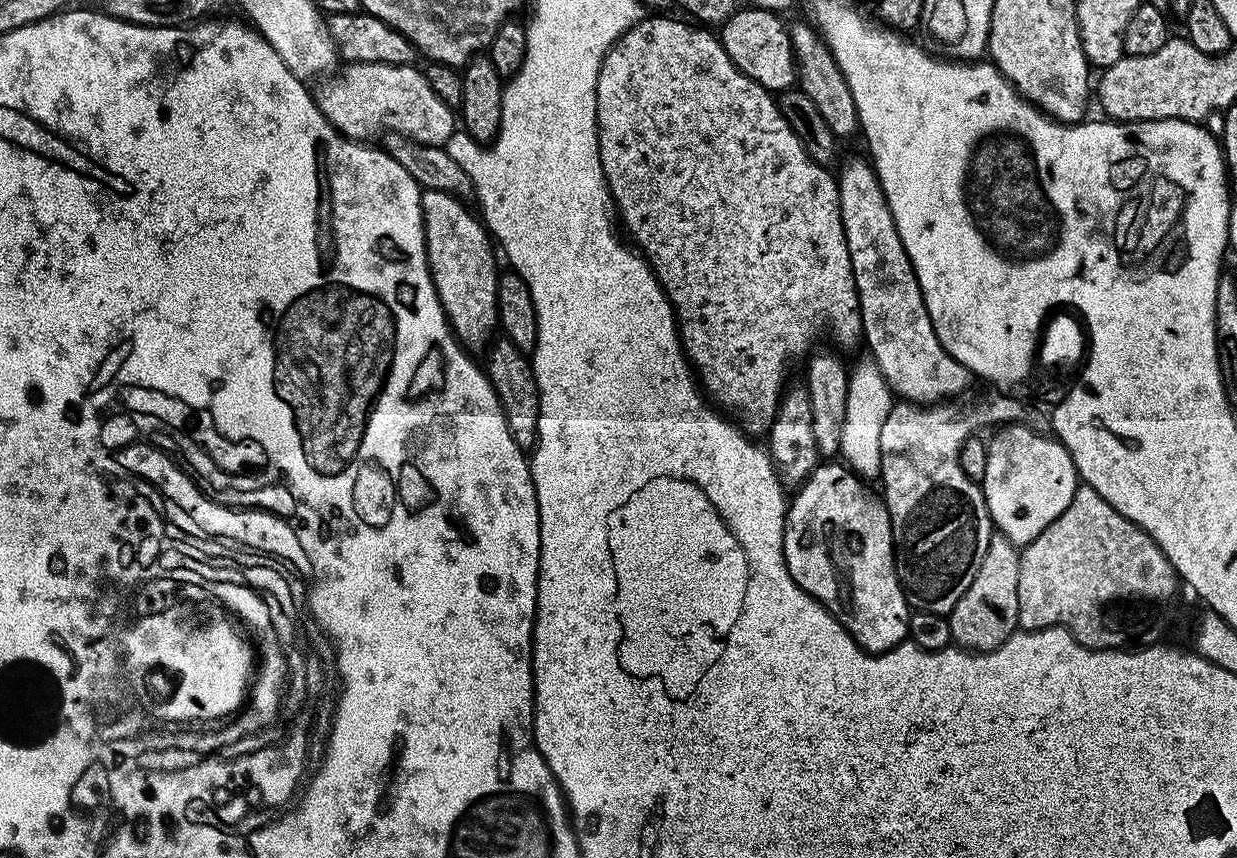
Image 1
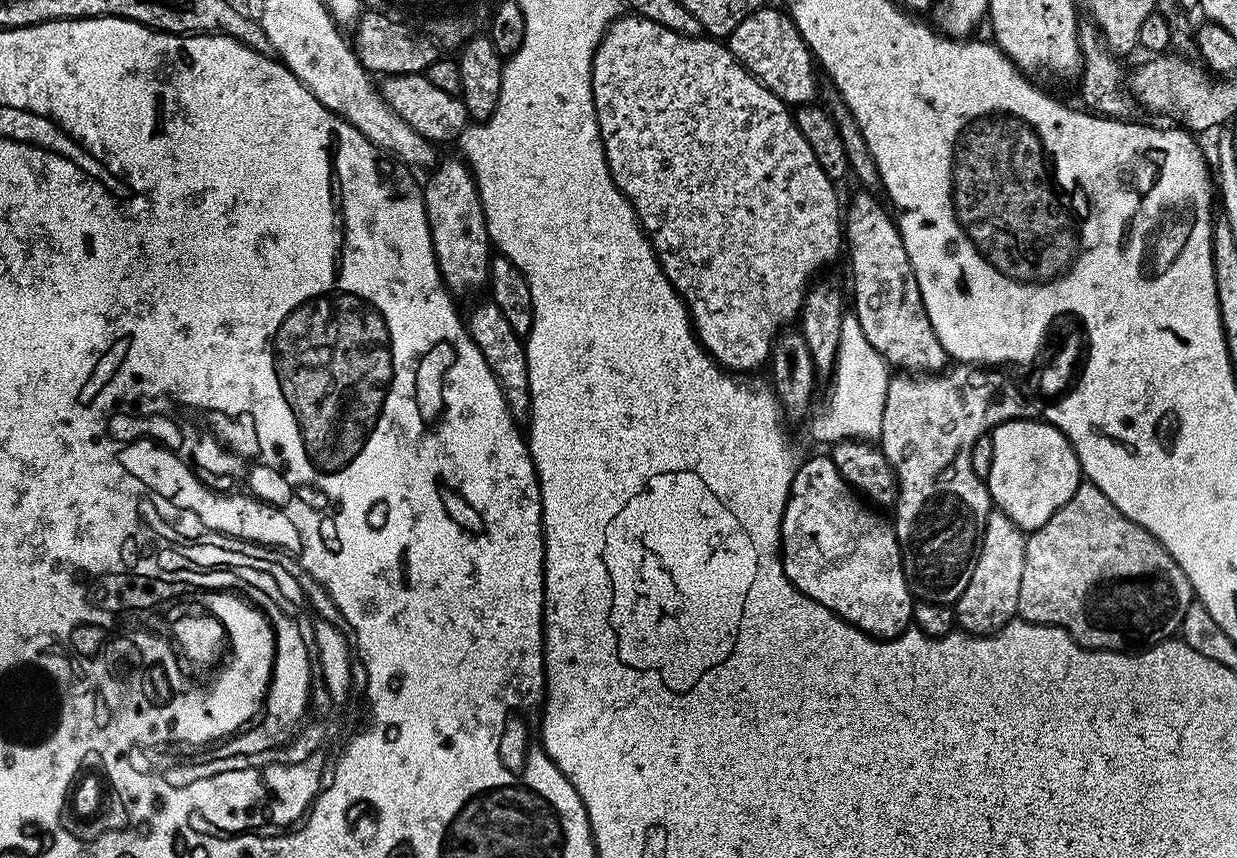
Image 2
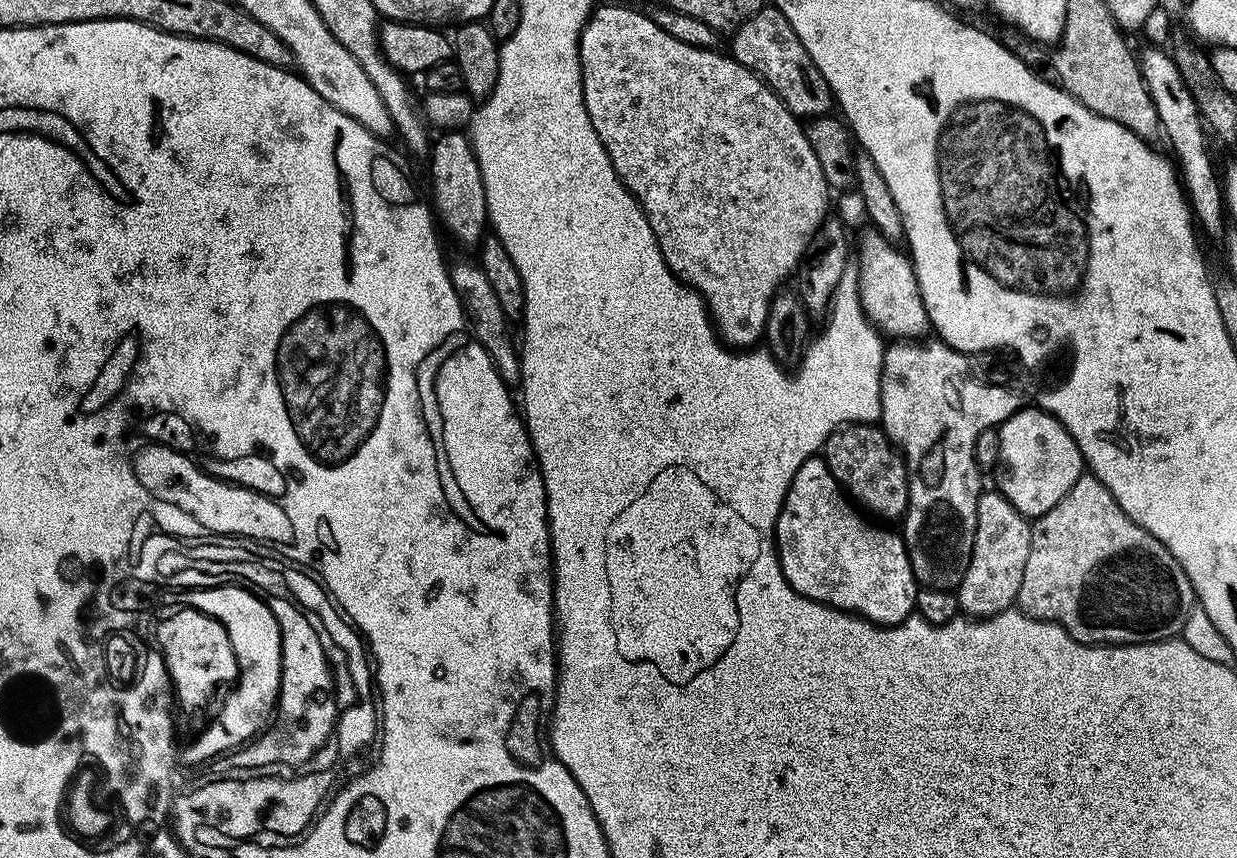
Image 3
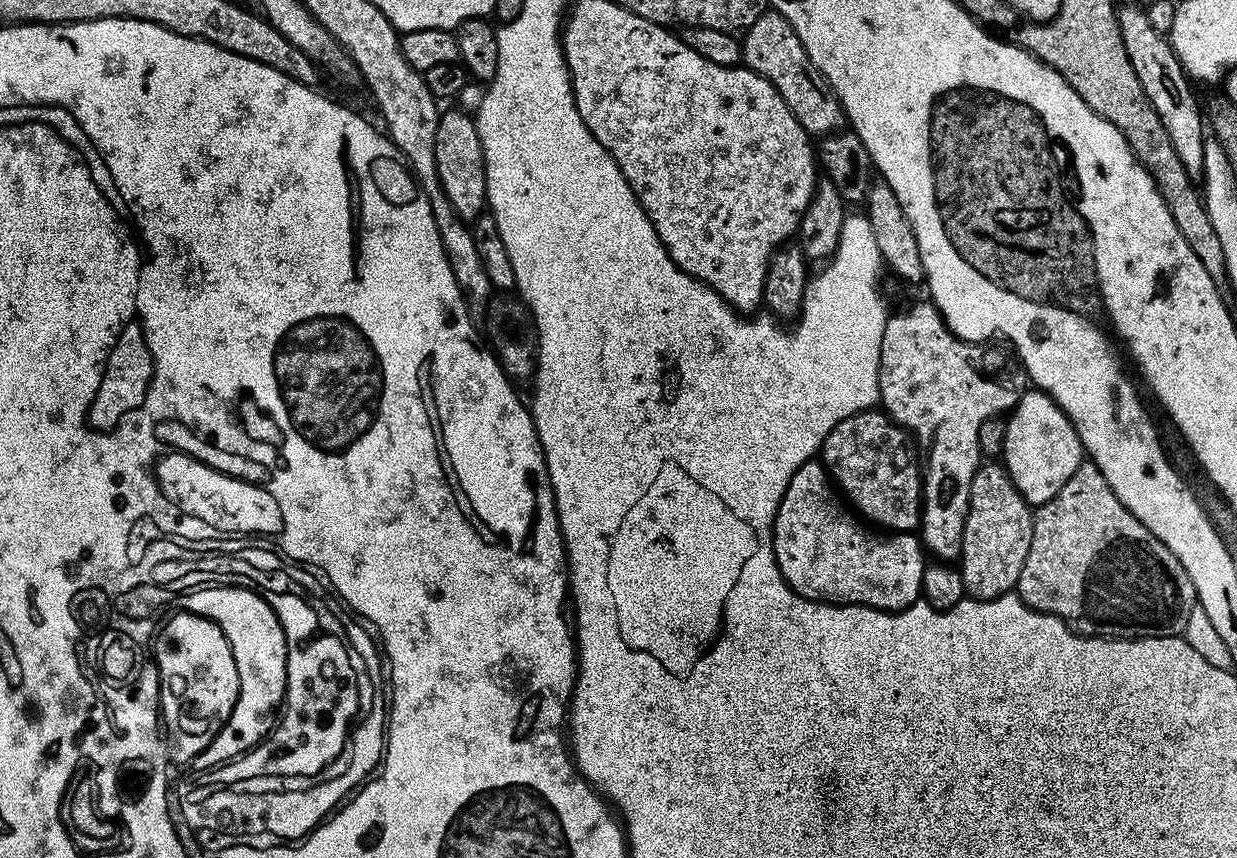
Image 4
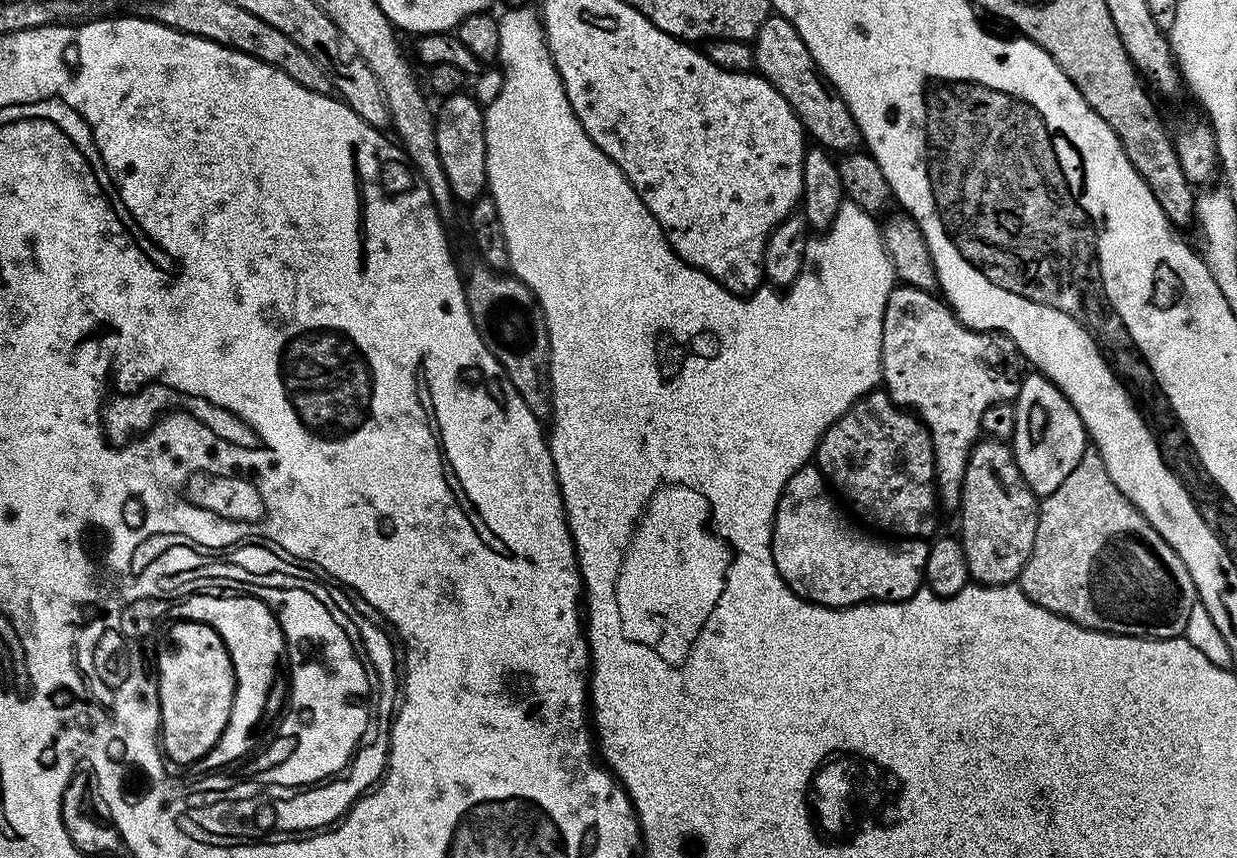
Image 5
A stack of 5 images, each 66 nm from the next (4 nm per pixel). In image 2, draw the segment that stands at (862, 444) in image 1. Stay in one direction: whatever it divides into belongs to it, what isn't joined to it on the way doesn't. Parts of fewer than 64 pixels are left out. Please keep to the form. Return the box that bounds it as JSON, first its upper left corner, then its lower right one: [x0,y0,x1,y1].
[812,315,890,442]

